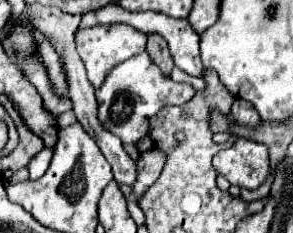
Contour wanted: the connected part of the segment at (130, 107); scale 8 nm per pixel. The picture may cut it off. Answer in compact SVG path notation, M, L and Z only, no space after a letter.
M147 52L131 56L123 64L115 66L105 78L103 86L97 90L99 104L117 104L117 136L123 142L137 142L147 134L147 118L155 116L167 104L185 104L193 98L195 90L189 84L177 84L171 78L163 76L161 70L153 64Z

